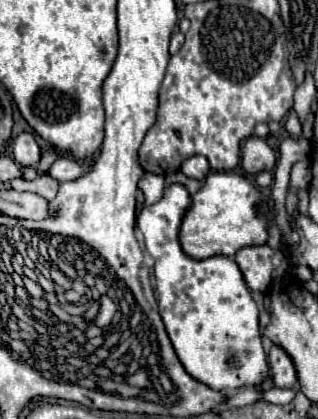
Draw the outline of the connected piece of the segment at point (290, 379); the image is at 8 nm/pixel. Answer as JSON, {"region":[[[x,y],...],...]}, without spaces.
{"region":[[[273,345],[269,352],[269,366],[274,387],[290,389],[296,385],[296,369],[292,359],[286,355],[286,351],[277,345]]]}

